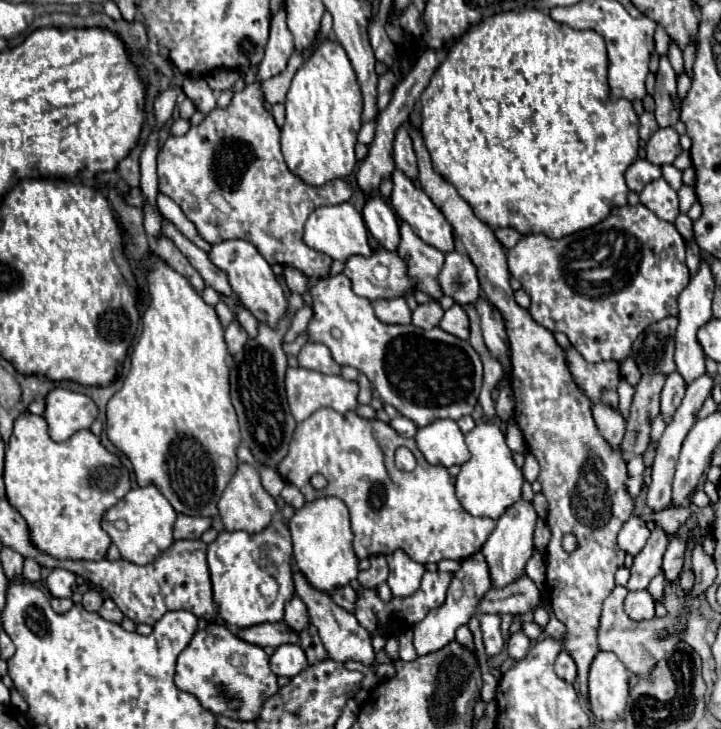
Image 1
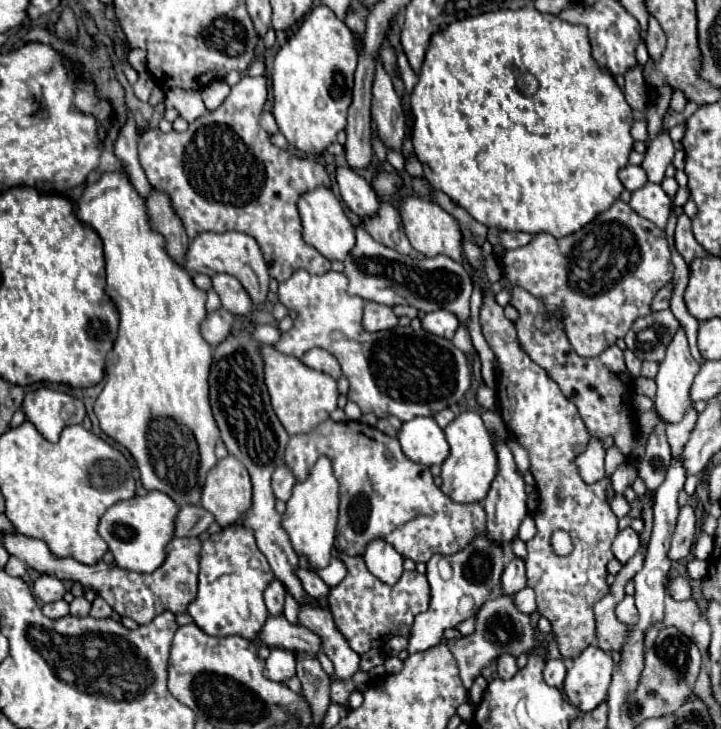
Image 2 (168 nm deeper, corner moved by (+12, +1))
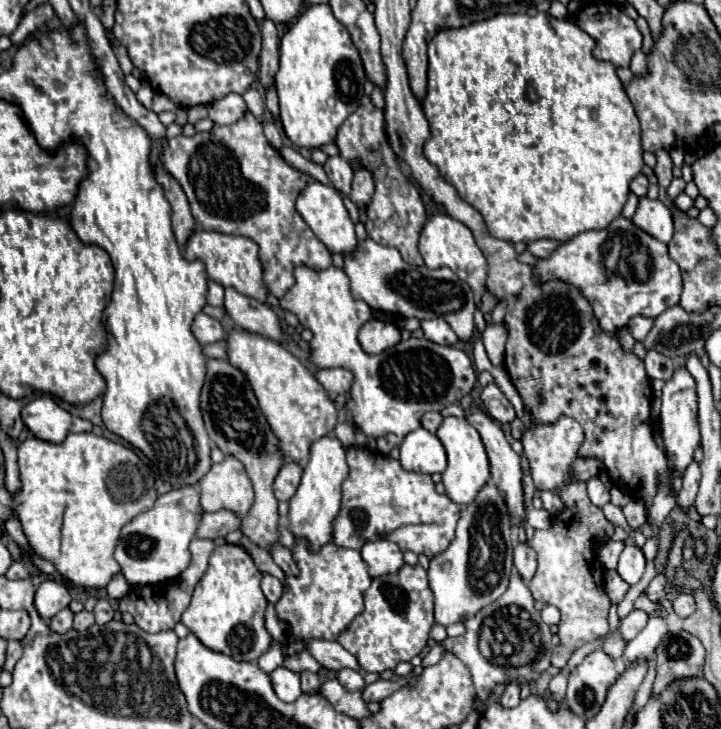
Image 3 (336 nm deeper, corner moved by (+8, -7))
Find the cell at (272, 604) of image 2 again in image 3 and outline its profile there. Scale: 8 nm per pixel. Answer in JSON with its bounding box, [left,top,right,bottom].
[262,575,284,605]

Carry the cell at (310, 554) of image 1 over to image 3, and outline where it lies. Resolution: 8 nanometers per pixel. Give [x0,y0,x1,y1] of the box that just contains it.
[290,437,348,553]

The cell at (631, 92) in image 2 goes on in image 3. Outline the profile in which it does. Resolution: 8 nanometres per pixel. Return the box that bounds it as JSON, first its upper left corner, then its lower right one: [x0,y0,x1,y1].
[630,51,648,77]

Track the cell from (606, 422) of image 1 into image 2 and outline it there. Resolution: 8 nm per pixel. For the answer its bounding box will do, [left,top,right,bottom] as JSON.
[576,437,604,485]

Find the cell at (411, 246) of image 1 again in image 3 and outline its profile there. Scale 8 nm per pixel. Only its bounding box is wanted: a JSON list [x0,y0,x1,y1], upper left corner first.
[336,97,426,265]

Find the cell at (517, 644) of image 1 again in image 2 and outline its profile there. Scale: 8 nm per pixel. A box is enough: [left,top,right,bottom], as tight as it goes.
[498,655,516,679]

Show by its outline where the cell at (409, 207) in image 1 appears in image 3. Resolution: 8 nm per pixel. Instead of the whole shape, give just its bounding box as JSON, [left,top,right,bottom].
[418,213,486,333]

